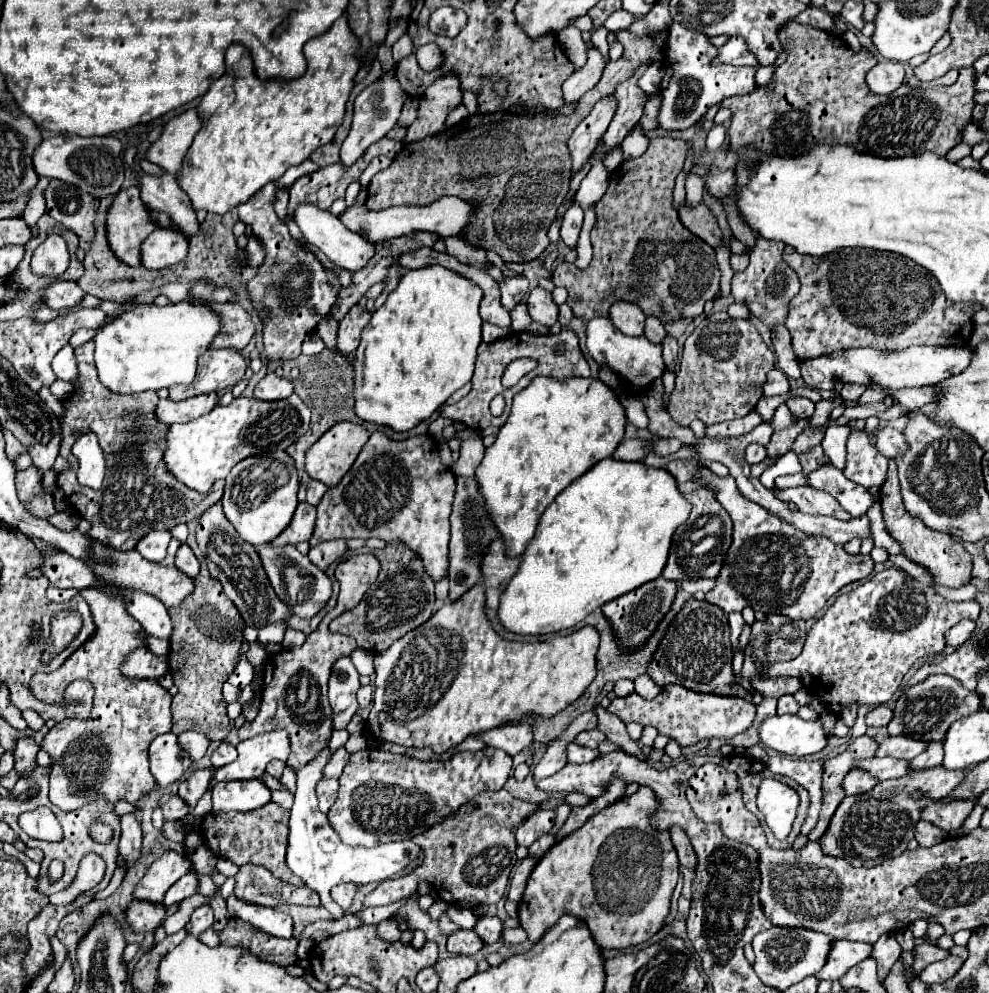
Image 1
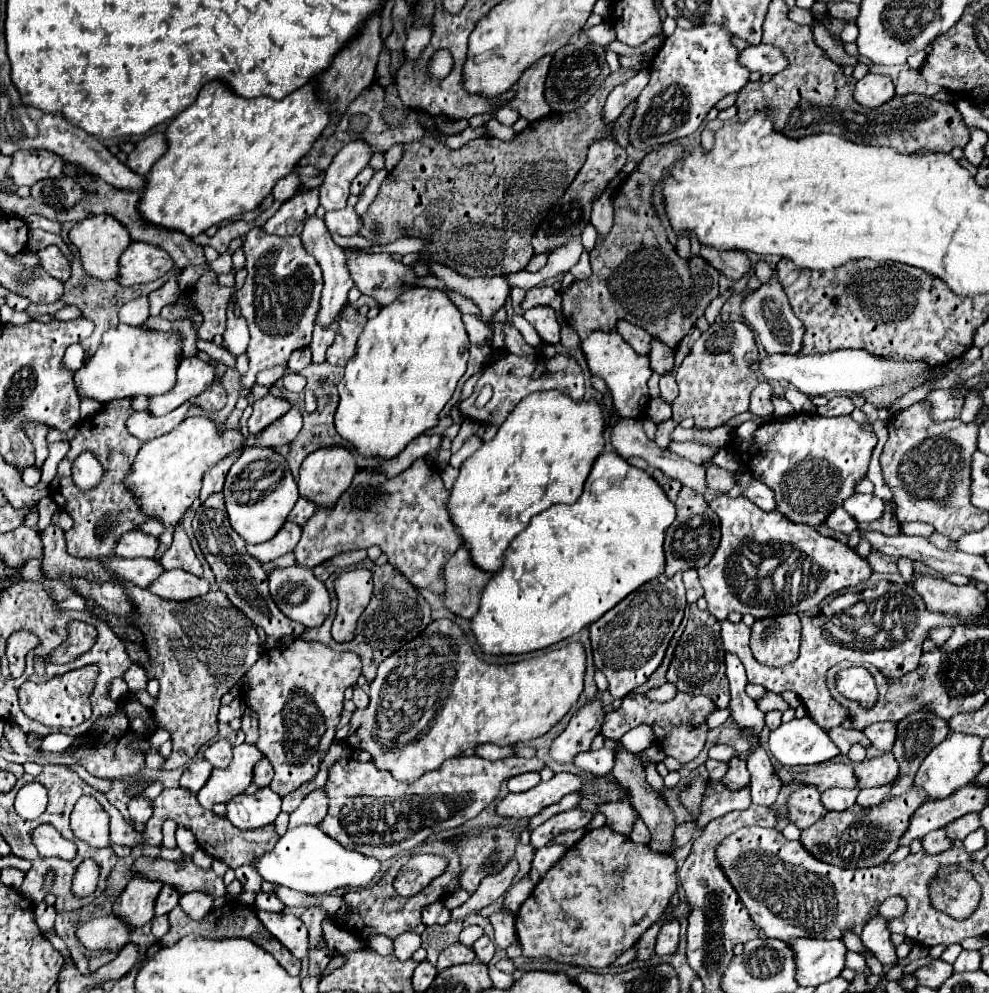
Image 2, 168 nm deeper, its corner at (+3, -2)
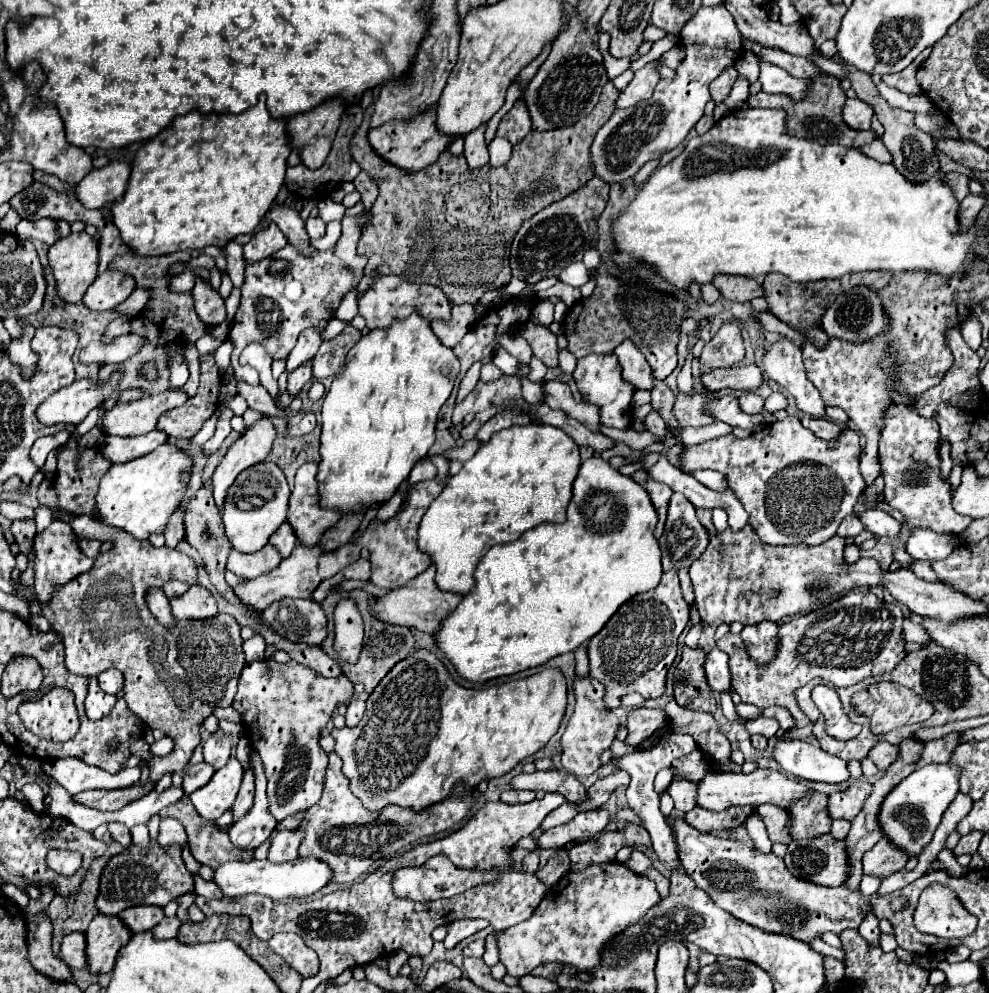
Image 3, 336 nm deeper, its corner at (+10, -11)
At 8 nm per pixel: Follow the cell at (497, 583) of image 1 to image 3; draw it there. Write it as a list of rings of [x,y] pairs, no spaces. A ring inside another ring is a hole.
[[[430,566],[426,572],[412,578],[408,584],[396,588],[384,596],[376,596],[370,606],[370,614],[376,620],[380,618],[384,624],[406,626],[410,630],[420,630],[420,632],[434,632],[438,628],[440,620],[446,618],[460,604],[460,600],[462,600],[460,594],[450,594],[450,592],[438,590],[438,586],[434,582],[434,566]]]

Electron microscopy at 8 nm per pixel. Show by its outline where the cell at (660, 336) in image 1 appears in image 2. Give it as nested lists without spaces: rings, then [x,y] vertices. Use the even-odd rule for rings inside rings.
[[[659,339],[651,341],[651,351],[649,351],[649,359],[651,359],[651,369],[655,373],[665,373],[673,369],[673,357],[675,351],[671,351],[671,347],[667,347],[665,343],[659,343]]]

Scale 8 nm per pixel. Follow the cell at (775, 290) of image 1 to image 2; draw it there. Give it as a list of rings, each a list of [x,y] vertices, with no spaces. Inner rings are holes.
[[[773,271],[771,279],[767,283],[761,283],[761,287],[757,287],[755,291],[749,291],[741,303],[741,313],[743,313],[745,321],[755,329],[765,351],[771,355],[773,353],[797,353],[801,347],[801,337],[805,333],[803,323],[793,315],[787,293],[781,287],[783,285],[779,283],[779,279]]]

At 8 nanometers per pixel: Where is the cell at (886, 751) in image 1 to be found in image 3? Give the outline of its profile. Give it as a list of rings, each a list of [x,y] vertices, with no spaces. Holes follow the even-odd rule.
[[[864,780],[852,782],[844,792],[834,792],[828,800],[828,816],[832,816],[832,820],[854,820],[856,814],[862,810],[864,802],[868,800],[870,792],[872,784]]]

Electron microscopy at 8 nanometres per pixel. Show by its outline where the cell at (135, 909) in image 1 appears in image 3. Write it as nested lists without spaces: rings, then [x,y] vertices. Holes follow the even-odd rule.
[[[72,932],[68,936],[64,936],[62,940],[62,948],[58,958],[62,958],[64,964],[68,964],[70,968],[84,968],[86,962],[86,940],[82,932]]]

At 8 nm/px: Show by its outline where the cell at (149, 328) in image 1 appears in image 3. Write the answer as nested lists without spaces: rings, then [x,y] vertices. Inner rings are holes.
[[[116,372],[112,380],[100,384],[92,382],[88,378],[78,380],[66,388],[60,388],[54,392],[48,400],[40,404],[36,410],[36,416],[42,424],[52,426],[52,424],[80,424],[90,410],[98,408],[102,400],[114,390],[122,376]]]

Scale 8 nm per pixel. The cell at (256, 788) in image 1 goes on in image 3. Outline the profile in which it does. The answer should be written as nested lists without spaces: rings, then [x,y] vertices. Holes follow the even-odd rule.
[[[250,752],[250,762],[252,762],[252,772],[256,776],[256,800],[252,810],[228,830],[232,844],[242,850],[258,848],[272,836],[276,828],[276,820],[268,812],[264,764],[260,764],[260,756],[256,756],[256,752]]]

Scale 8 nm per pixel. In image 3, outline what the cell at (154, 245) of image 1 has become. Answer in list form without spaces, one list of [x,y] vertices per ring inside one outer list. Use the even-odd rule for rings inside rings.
[[[106,270],[90,284],[90,288],[82,298],[82,304],[96,312],[112,310],[114,306],[124,302],[132,292],[134,292],[134,278],[124,276],[122,272]]]

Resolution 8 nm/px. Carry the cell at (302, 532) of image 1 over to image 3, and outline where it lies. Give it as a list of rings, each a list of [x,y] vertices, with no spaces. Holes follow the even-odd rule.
[[[270,544],[264,546],[260,552],[254,552],[254,554],[242,554],[242,552],[236,552],[232,550],[230,556],[228,556],[228,562],[226,562],[226,568],[230,572],[234,572],[236,576],[240,578],[246,578],[246,580],[252,580],[256,576],[262,576],[262,574],[268,574],[272,572],[278,564],[280,564],[280,554],[276,552],[276,548],[272,548]]]

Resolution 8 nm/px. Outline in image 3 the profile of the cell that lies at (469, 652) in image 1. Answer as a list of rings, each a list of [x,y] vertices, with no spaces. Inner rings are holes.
[[[416,650],[398,662],[374,688],[360,724],[354,728],[334,728],[330,736],[336,740],[334,752],[342,758],[342,772],[350,780],[352,794],[364,802],[364,808],[376,812],[394,804],[420,812],[452,796],[456,784],[476,790],[482,780],[500,778],[524,758],[534,756],[558,732],[564,710],[566,678],[558,668],[542,670],[524,680],[474,690],[458,686],[432,652]]]

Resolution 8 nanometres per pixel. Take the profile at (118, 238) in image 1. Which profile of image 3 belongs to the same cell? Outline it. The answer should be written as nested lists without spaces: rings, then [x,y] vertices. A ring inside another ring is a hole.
[[[86,232],[70,234],[68,238],[60,238],[48,250],[48,268],[56,280],[56,292],[64,302],[80,302],[86,288],[96,278],[96,260],[98,260],[98,242]]]

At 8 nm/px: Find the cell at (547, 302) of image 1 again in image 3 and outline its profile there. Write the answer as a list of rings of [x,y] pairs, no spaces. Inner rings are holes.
[[[532,320],[526,322],[522,328],[520,328],[520,336],[530,344],[532,352],[536,358],[540,358],[544,362],[546,368],[556,368],[558,366],[558,346],[556,346],[556,336],[540,326],[540,324],[534,324]]]

